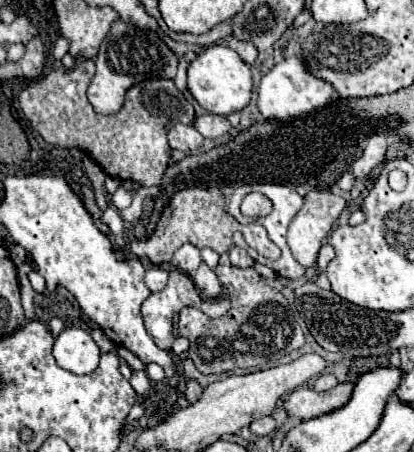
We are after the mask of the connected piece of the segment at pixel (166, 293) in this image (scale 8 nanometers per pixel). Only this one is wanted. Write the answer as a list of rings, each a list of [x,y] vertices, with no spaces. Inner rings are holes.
[[[171,270],[169,272],[169,284],[161,290],[161,292],[155,292],[151,294],[143,306],[141,306],[141,316],[143,316],[143,322],[145,322],[145,328],[149,332],[149,336],[155,340],[155,344],[163,350],[171,350],[171,344],[175,340],[175,334],[173,334],[173,314],[177,314],[181,308],[185,306],[195,306],[199,310],[203,310],[207,316],[211,318],[221,318],[227,310],[229,310],[229,298],[217,298],[217,302],[209,302],[209,300],[203,300],[199,294],[197,294],[197,288],[193,286],[193,280],[179,272],[179,270]]]

